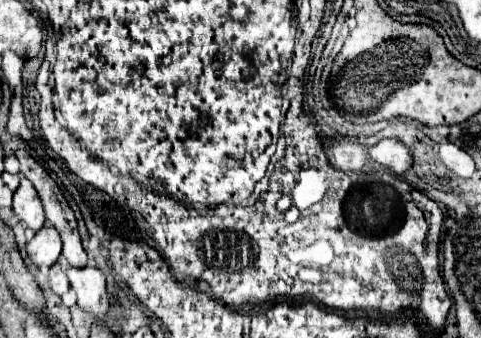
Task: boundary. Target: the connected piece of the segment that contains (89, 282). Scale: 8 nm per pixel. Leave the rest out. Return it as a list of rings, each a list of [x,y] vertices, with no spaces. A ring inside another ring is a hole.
[[[95,266],[83,270],[65,270],[71,290],[77,294],[77,306],[95,320],[105,322],[109,314],[109,296],[105,290],[105,276]]]

